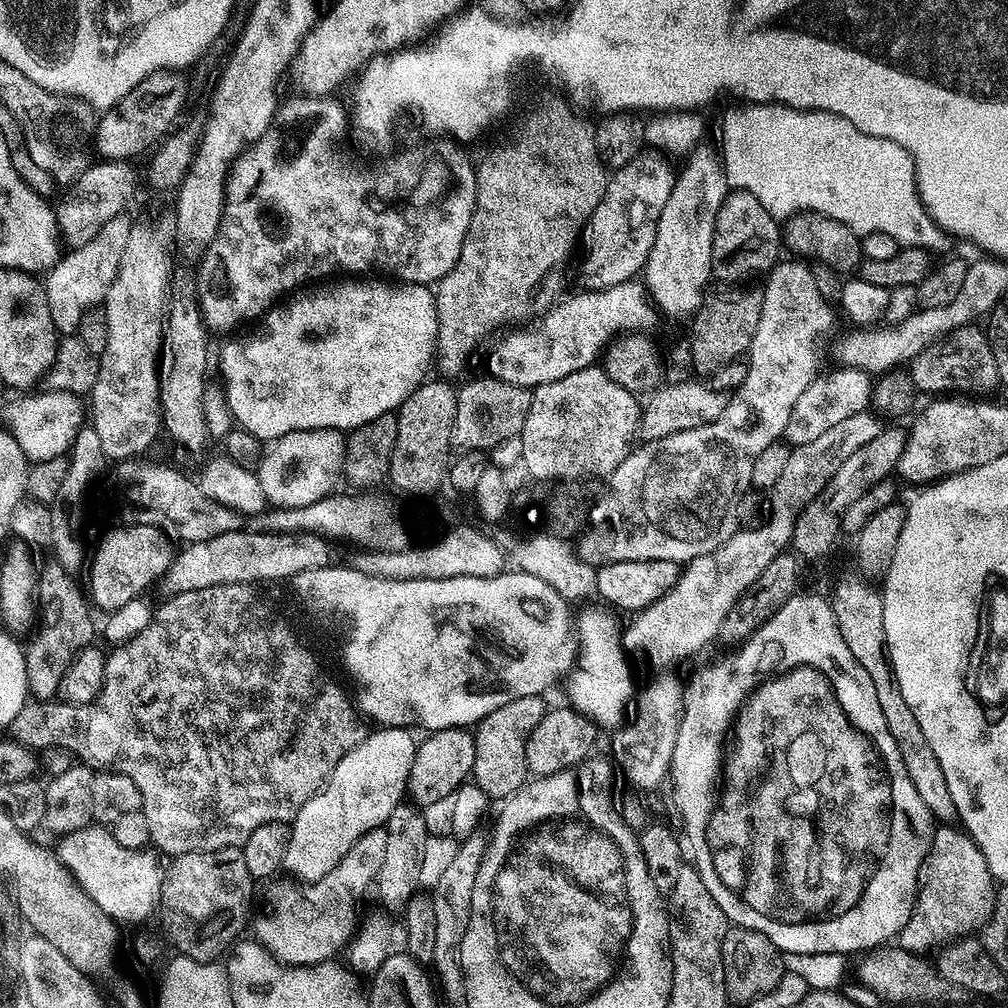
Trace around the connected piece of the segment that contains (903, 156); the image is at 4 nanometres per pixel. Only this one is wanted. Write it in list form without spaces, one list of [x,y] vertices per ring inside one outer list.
[[[748,102],[743,106],[734,109],[724,120],[724,173],[733,189],[754,194],[767,215],[787,218],[801,210],[821,212],[838,218],[838,222],[850,226],[861,237],[871,232],[890,234],[901,246],[922,248],[929,254],[944,252],[954,244],[953,237],[939,228],[924,209],[916,191],[912,159],[898,142],[866,134],[854,122],[833,112],[788,108],[775,102]]]

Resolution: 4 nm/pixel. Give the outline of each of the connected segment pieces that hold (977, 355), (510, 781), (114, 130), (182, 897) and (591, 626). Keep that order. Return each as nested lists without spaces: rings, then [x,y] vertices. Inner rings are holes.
[[[971,327],[955,328],[949,336],[935,340],[926,350],[918,353],[907,365],[906,371],[912,378],[913,389],[932,394],[948,394],[954,388],[972,388],[980,390],[997,387],[1000,384],[998,362],[994,362],[994,350],[983,331],[972,336]]]
[[[543,695],[514,698],[514,702],[506,702],[506,706],[498,706],[498,710],[486,714],[486,718],[482,718],[479,724],[475,725],[476,741],[471,779],[493,801],[500,802],[513,796],[529,779],[526,742],[534,726],[542,722],[546,711],[544,699]]]
[[[176,70],[150,74],[99,117],[94,129],[94,152],[96,148],[101,161],[135,161],[135,156],[142,155],[147,148],[153,149],[173,129],[172,122],[188,94],[188,86],[180,76],[183,75]]]
[[[223,848],[222,850],[214,850],[213,852],[191,852],[190,854],[182,854],[181,856],[175,857],[169,864],[172,865],[167,865],[164,874],[164,885],[160,891],[158,917],[160,916],[161,922],[164,923],[164,928],[168,931],[169,938],[176,943],[175,951],[179,953],[179,955],[188,956],[200,963],[216,962],[218,961],[216,959],[218,959],[220,955],[221,959],[221,957],[241,939],[242,933],[240,933],[240,931],[246,928],[250,920],[248,911],[252,908],[252,884],[254,885],[254,877],[250,874],[250,870],[246,870],[246,858],[244,857],[243,851],[241,851],[240,848]]]
[[[607,607],[588,608],[580,616],[580,652],[578,648],[578,666],[573,667],[567,673],[568,696],[571,707],[575,708],[581,716],[588,717],[593,724],[603,726],[605,724],[608,730],[615,729],[623,725],[624,711],[629,711],[628,699],[633,699],[632,694],[632,672],[628,669],[628,660],[624,657],[625,649],[622,647],[622,628],[616,625],[616,620],[611,616],[613,613]]]

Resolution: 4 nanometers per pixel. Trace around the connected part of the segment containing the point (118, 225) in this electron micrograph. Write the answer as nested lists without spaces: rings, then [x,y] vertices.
[[[123,211],[110,218],[106,226],[102,226],[102,230],[98,230],[98,234],[94,234],[94,238],[86,242],[86,246],[65,251],[57,259],[56,265],[47,269],[42,283],[46,302],[50,306],[50,318],[57,333],[75,333],[77,325],[82,320],[82,314],[103,305],[104,296],[116,277],[116,268],[122,262],[122,250],[126,250],[126,241],[130,238],[134,220],[128,215],[127,211]]]

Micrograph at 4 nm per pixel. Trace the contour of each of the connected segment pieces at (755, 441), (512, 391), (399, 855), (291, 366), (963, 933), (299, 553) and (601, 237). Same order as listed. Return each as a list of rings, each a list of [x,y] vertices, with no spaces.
[[[796,258],[781,259],[772,265],[772,270],[767,273],[765,280],[768,281],[762,284],[764,293],[762,314],[758,318],[758,330],[754,330],[752,345],[746,353],[748,369],[744,372],[744,381],[741,382],[740,389],[728,396],[727,406],[722,410],[722,414],[718,414],[718,418],[714,418],[714,422],[710,422],[706,426],[694,426],[694,430],[682,430],[678,434],[670,434],[670,438],[658,438],[657,440],[641,443],[639,446],[633,447],[632,453],[608,475],[607,478],[612,481],[612,492],[608,492],[608,496],[604,496],[604,500],[599,500],[600,508],[608,508],[608,516],[586,516],[586,524],[596,524],[596,532],[592,532],[592,536],[588,536],[588,561],[642,562],[643,560],[675,560],[677,562],[687,562],[698,558],[702,554],[710,554],[710,550],[718,550],[718,546],[722,546],[737,532],[736,504],[744,496],[745,492],[753,487],[752,471],[754,470],[754,462],[770,445],[777,443],[783,437],[786,422],[790,422],[790,410],[794,410],[794,402],[798,402],[802,390],[806,390],[806,386],[810,386],[810,382],[816,379],[818,375],[818,369],[816,369],[816,339],[819,338],[824,328],[828,328],[832,324],[833,309],[824,303],[822,294],[818,294],[818,285],[814,283],[812,268],[807,263]]]
[[[484,374],[481,380],[459,385],[456,401],[458,410],[454,414],[453,449],[461,453],[487,453],[488,448],[496,448],[507,440],[515,441],[519,437],[530,410],[532,394],[529,389],[519,388],[510,382],[495,380],[490,374]]]
[[[402,802],[390,814],[383,830],[386,834],[386,854],[382,857],[382,870],[378,870],[374,892],[380,895],[379,907],[388,914],[403,913],[410,898],[421,887],[420,875],[424,872],[424,855],[428,852],[430,835],[427,830],[425,813],[411,803]]]
[[[344,278],[341,284],[336,284],[333,288],[316,288],[313,292],[304,292],[308,290],[300,290],[295,294],[289,295],[287,299],[283,302],[277,303],[275,306],[268,309],[262,317],[262,323],[260,329],[257,330],[253,336],[248,336],[245,340],[240,340],[232,348],[232,388],[230,387],[230,401],[231,401],[231,410],[234,417],[235,423],[241,428],[245,428],[250,434],[254,434],[261,442],[271,442],[278,439],[279,436],[285,436],[291,432],[301,432],[302,430],[318,430],[319,428],[334,428],[337,430],[351,430],[362,426],[366,422],[370,422],[374,418],[378,418],[382,414],[387,412],[396,412],[399,409],[400,403],[412,391],[419,386],[422,381],[425,379],[428,364],[433,363],[434,353],[436,350],[436,335],[438,334],[438,314],[436,313],[436,297],[434,295],[433,289],[431,287],[422,285],[422,284],[405,284],[403,282],[388,282],[392,284],[383,284],[380,280],[368,280],[372,278]]]
[[[940,826],[932,833],[932,845],[928,848],[928,859],[922,869],[922,879],[918,884],[916,905],[912,908],[912,916],[902,926],[898,937],[899,947],[908,952],[929,954],[935,948],[943,949],[958,940],[979,933],[992,917],[996,905],[997,881],[992,875],[990,866],[982,854],[980,847],[975,844],[967,832],[956,826]]]
[[[241,530],[226,533],[206,542],[185,543],[173,555],[172,565],[159,581],[158,588],[171,598],[190,590],[206,590],[206,586],[223,584],[255,584],[260,580],[288,580],[306,570],[329,567],[333,545],[312,533],[265,533]]]
[[[645,150],[609,175],[602,202],[598,202],[582,233],[585,289],[618,286],[637,279],[643,273],[650,246],[654,246],[656,223],[662,214],[662,206],[666,206],[666,198],[670,198],[670,190],[674,190],[677,178],[667,158],[659,151]]]

